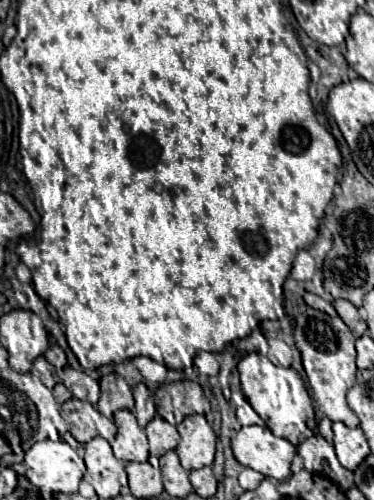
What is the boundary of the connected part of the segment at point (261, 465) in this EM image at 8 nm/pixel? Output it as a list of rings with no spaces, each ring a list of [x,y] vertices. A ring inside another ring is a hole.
[[[258,425],[242,427],[236,433],[232,437],[232,451],[238,463],[276,481],[290,477],[290,463],[296,455],[296,447],[290,441]]]

